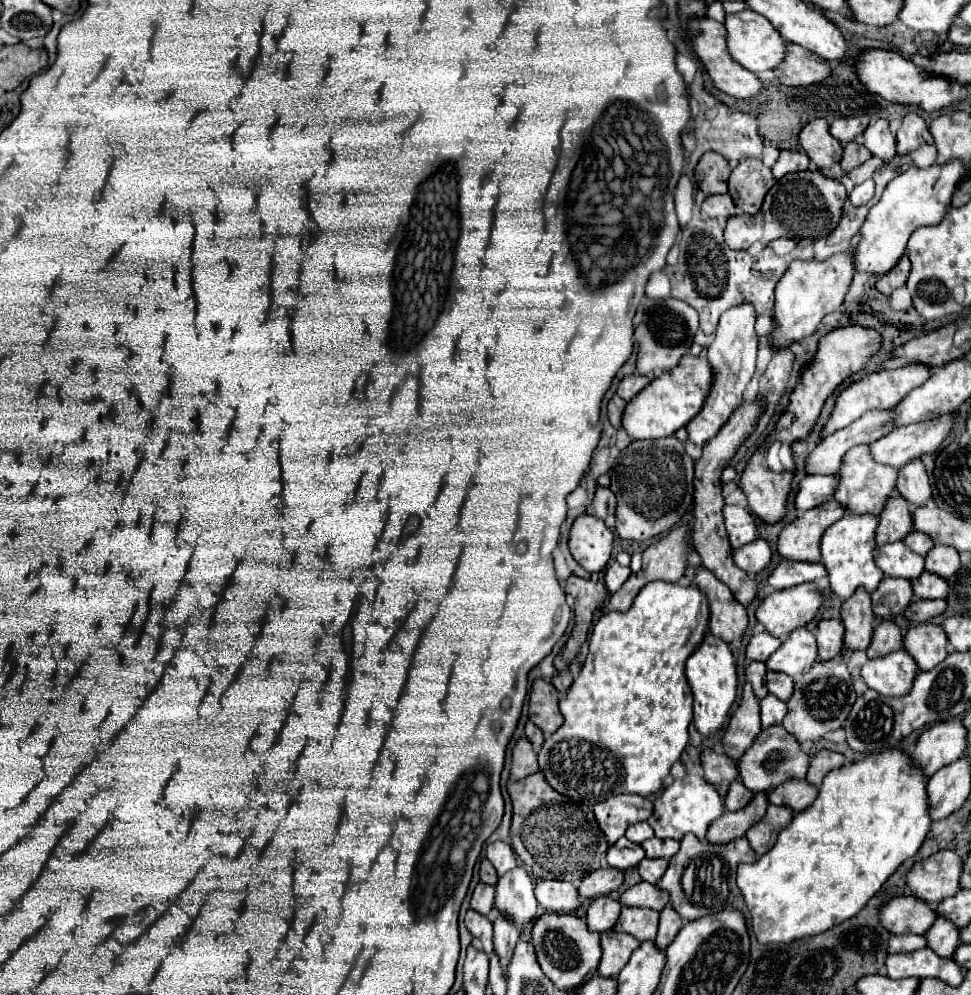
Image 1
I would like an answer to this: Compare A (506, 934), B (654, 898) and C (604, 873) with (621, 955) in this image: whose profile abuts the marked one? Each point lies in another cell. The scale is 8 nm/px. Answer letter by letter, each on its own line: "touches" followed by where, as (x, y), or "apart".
A: apart
B: apart
C: apart

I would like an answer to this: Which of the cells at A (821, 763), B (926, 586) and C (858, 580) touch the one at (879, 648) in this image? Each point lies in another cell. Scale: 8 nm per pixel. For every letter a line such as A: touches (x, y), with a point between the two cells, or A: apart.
A: apart
B: apart
C: apart

